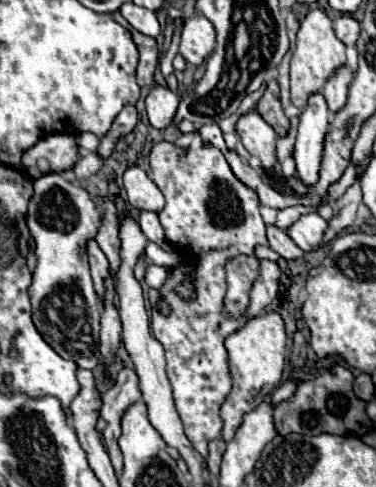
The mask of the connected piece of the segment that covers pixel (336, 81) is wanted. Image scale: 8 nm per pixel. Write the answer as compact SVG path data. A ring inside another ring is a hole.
M341 65L341 69L337 69L337 73L333 73L333 77L329 77L329 81L323 87L323 95L327 99L327 105L331 111L337 111L345 105L347 99L347 87L353 79L351 67L349 65Z

